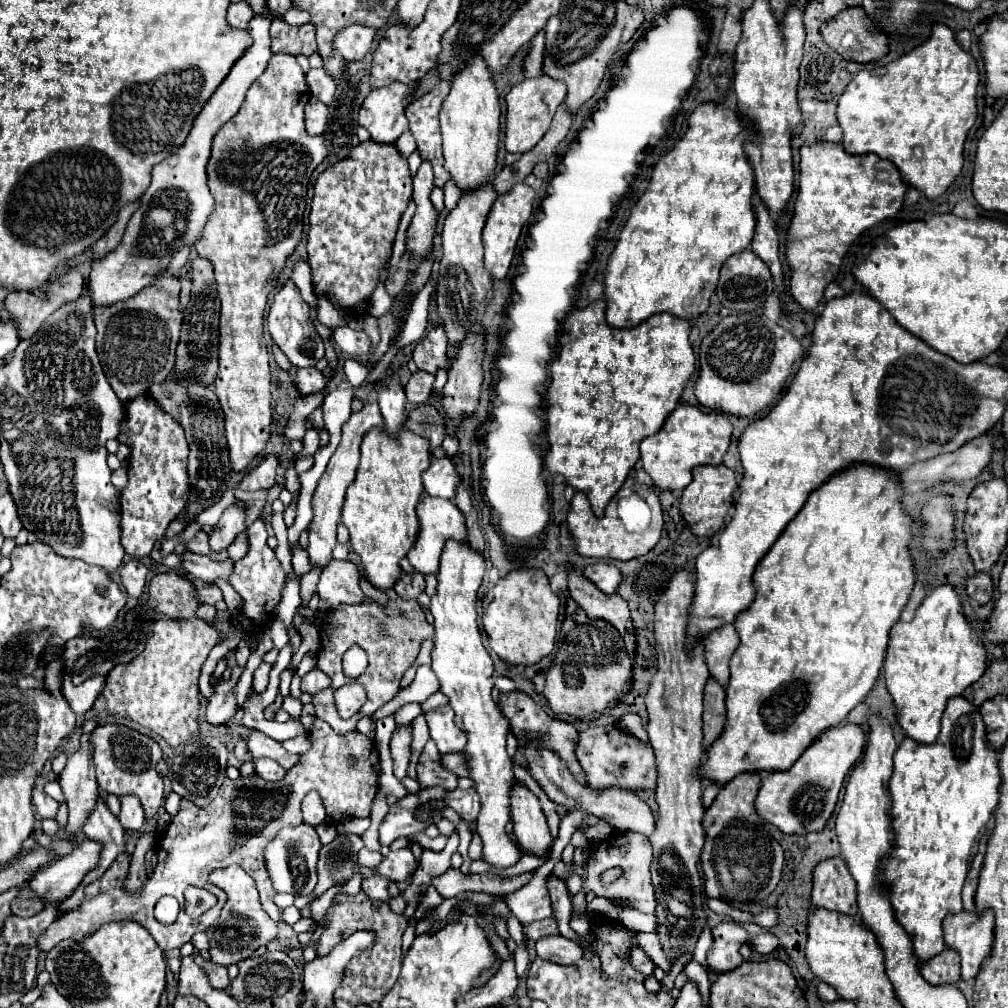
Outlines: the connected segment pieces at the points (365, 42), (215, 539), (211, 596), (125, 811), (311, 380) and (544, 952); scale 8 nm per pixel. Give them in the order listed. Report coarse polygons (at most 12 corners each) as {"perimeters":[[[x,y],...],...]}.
{"perimeters":[[[351,25],[333,47],[347,61],[363,59],[375,31]],[[231,505],[209,533],[225,551],[245,529],[245,505]],[[217,585],[197,587],[197,601],[215,605],[223,601]],[[137,797],[121,799],[119,821],[127,831],[141,829],[145,813]],[[315,367],[297,369],[299,395],[323,389],[327,379]],[[563,935],[535,943],[541,959],[571,965],[583,955],[575,941]]]}

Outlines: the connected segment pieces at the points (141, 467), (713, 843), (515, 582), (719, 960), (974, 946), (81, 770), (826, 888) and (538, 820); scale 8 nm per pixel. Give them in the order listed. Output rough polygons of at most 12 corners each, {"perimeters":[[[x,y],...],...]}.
{"perimeters":[[[149,393],[125,405],[121,543],[147,557],[189,501],[187,439]],[[757,773],[705,811],[703,889],[733,907],[767,899],[783,849],[755,811]],[[539,569],[483,597],[489,647],[533,665],[555,647],[559,597]],[[735,921],[711,929],[707,967],[733,971],[743,963],[739,947],[747,931]],[[993,911],[943,921],[945,947],[975,979],[993,949]],[[91,733],[59,775],[67,829],[83,829],[97,801]],[[841,857],[817,865],[811,909],[857,913],[855,881]],[[521,781],[511,821],[523,853],[543,857],[553,837],[539,799]]]}

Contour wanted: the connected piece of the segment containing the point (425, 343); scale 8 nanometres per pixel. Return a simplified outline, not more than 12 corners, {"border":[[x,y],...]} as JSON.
{"border":[[439,323],[417,341],[412,359],[435,375],[449,365],[447,337]]}

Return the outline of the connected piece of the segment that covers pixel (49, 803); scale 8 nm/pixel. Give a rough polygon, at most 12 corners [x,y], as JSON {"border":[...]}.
{"border":[[33,787],[33,805],[41,817],[55,817],[59,803]]}

